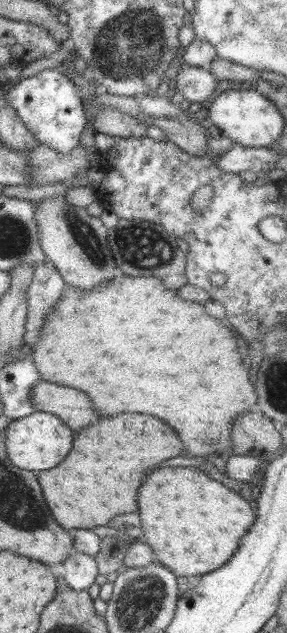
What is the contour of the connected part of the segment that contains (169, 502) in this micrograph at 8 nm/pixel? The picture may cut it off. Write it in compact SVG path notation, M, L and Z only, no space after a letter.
M175 466L153 471L149 475L149 481L143 485L143 489L139 489L137 505L139 505L141 531L145 535L146 543L149 543L149 547L153 549L160 565L169 569L181 582L189 575L205 575L211 569L217 569L219 565L229 561L231 553L239 545L239 540L247 533L256 518L248 501L243 501L221 483L203 475L197 466Z

